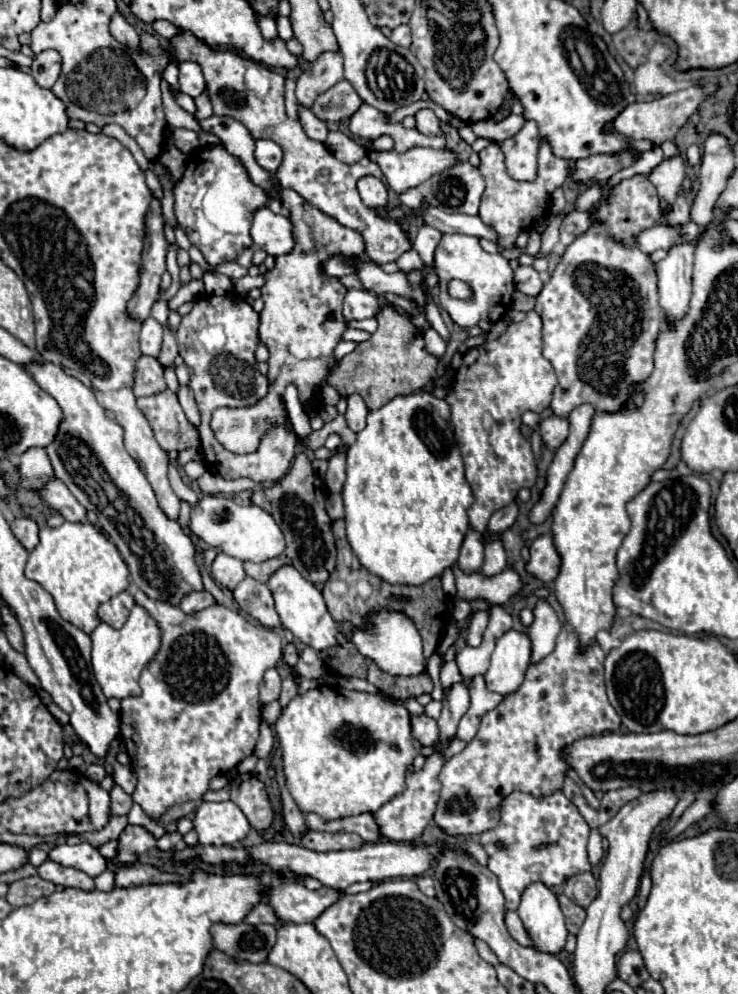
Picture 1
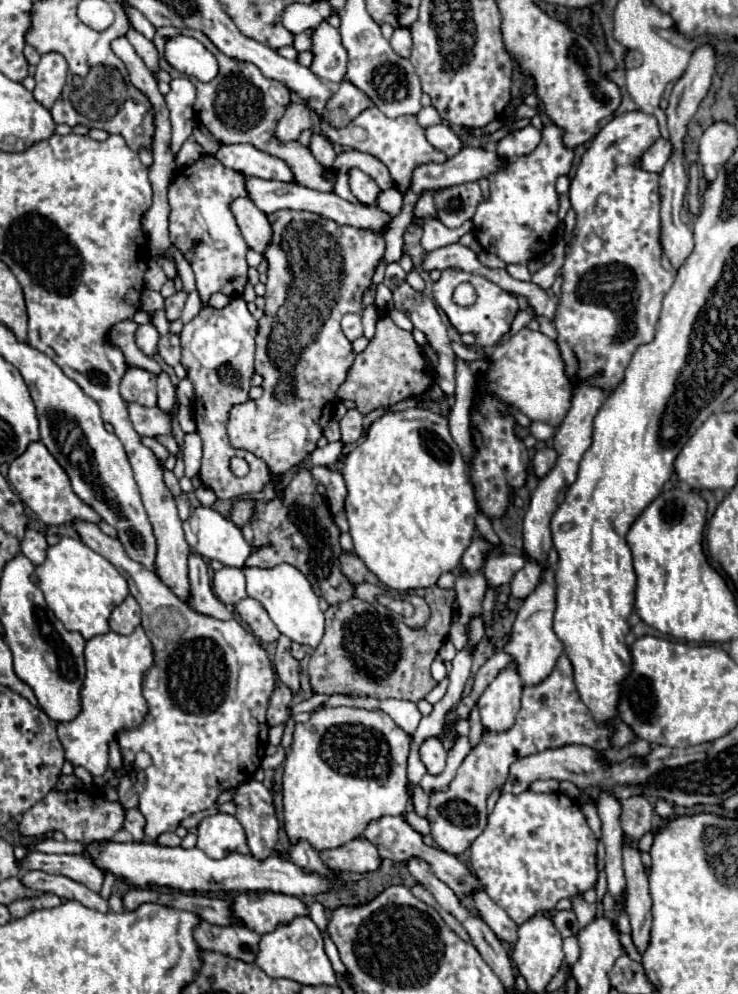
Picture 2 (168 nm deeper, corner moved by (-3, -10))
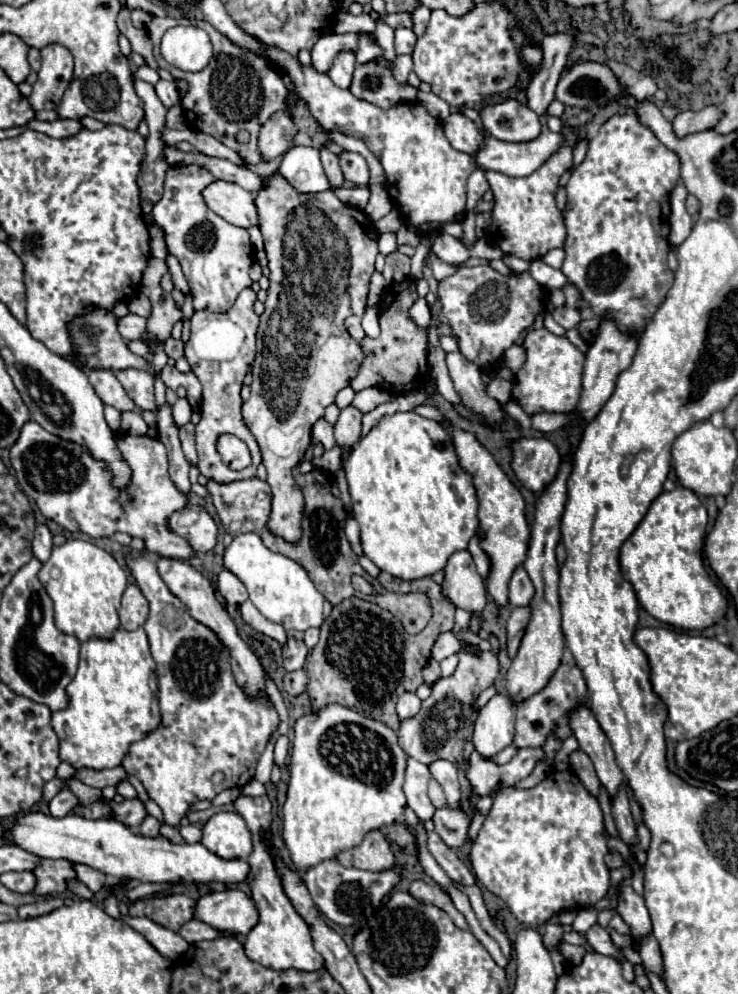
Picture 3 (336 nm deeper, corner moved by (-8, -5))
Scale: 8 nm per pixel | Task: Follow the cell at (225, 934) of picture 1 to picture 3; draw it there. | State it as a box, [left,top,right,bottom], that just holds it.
[178,919,228,943]

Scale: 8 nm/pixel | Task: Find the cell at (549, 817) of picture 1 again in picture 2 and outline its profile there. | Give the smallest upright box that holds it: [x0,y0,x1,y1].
[471,792,597,924]

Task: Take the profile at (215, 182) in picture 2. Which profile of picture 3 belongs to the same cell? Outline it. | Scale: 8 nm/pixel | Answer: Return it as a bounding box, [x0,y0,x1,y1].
[152,167,254,313]

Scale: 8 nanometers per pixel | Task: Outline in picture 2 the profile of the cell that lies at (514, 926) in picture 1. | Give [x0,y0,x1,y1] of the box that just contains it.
[475,892,517,944]

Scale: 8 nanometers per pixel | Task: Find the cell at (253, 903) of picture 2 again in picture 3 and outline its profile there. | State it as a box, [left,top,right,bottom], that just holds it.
[194,891,256,935]

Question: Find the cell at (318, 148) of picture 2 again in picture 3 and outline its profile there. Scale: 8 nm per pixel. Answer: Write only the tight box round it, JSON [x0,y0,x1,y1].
[320,149,344,189]

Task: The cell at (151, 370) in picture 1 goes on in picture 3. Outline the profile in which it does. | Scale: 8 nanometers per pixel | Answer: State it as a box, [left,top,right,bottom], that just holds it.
[116,369,154,409]

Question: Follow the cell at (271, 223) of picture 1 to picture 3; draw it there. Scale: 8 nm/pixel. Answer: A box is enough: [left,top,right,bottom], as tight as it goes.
[202,181,258,227]

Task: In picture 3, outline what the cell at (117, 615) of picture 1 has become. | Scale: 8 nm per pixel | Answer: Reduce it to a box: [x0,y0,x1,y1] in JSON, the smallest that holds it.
[118,585,148,631]

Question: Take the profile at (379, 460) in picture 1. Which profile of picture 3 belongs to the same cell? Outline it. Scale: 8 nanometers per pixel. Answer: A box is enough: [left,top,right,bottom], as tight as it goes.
[344,411,478,579]

